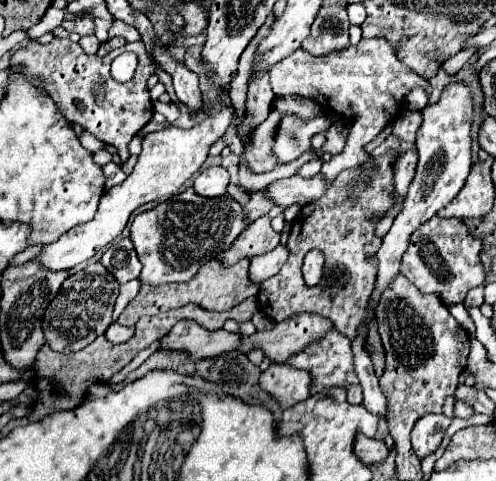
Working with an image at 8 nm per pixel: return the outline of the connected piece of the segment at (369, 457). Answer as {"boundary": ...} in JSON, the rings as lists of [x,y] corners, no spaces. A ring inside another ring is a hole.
{"boundary":[[[364,435],[356,437],[356,445],[354,445],[354,453],[366,461],[368,465],[372,463],[382,463],[388,457],[388,447],[384,441],[376,441],[376,439],[368,439]]]}

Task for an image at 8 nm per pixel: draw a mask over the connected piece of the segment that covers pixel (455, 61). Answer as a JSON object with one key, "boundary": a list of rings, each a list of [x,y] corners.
{"boundary":[[[468,48],[465,50],[461,50],[454,57],[448,59],[443,65],[442,68],[447,72],[448,75],[455,75],[470,59],[471,55],[475,54],[478,51],[477,48]]]}

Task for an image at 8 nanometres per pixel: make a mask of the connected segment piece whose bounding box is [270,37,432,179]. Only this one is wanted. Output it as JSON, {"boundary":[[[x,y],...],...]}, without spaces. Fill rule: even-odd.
{"boundary":[[[384,37],[362,39],[358,45],[350,45],[346,51],[334,51],[334,55],[314,57],[304,49],[294,51],[276,63],[270,71],[270,83],[274,93],[280,95],[302,95],[318,101],[324,109],[330,109],[338,119],[348,123],[348,137],[344,151],[322,163],[322,175],[334,179],[340,171],[358,167],[368,159],[364,145],[370,143],[388,123],[396,121],[404,111],[404,99],[410,89],[422,87],[428,95],[432,93],[430,81],[406,67],[394,45]]]}

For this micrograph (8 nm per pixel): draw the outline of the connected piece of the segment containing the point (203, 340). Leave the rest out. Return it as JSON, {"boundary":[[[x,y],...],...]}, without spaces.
{"boundary":[[[182,321],[172,327],[172,331],[162,339],[162,349],[184,349],[194,361],[202,357],[214,357],[224,351],[234,351],[244,339],[242,333],[230,333],[226,329],[206,331],[194,321]]]}

